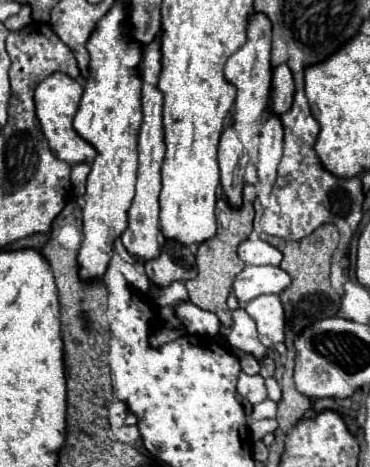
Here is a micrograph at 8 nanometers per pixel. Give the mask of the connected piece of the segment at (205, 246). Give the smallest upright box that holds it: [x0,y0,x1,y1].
[186,185,256,327]

